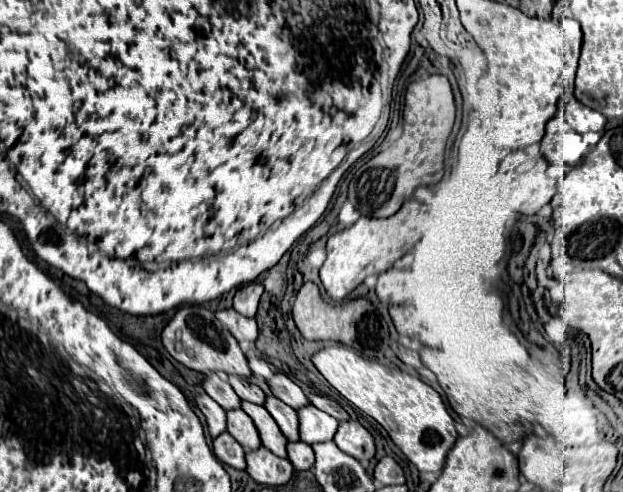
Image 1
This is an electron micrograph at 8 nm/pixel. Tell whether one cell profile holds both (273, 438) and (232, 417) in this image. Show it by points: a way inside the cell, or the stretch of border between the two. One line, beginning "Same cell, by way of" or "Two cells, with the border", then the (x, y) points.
Two cells, with the border (241, 409), (243, 409), (248, 414), (248, 417), (251, 417), (251, 420), (255, 423), (256, 429), (259, 431), (260, 443), (263, 443), (263, 447)

